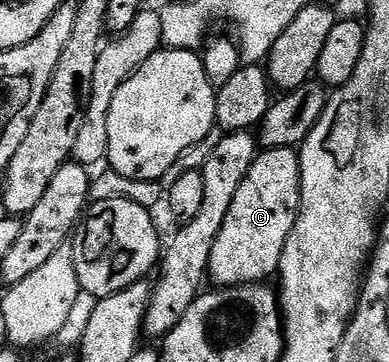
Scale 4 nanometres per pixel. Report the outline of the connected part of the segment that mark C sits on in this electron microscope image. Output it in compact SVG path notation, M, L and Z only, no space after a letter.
M267 149L254 158L254 165L240 183L232 207L212 247L209 280L215 286L252 285L279 272L282 252L302 207L302 172L294 149Z

